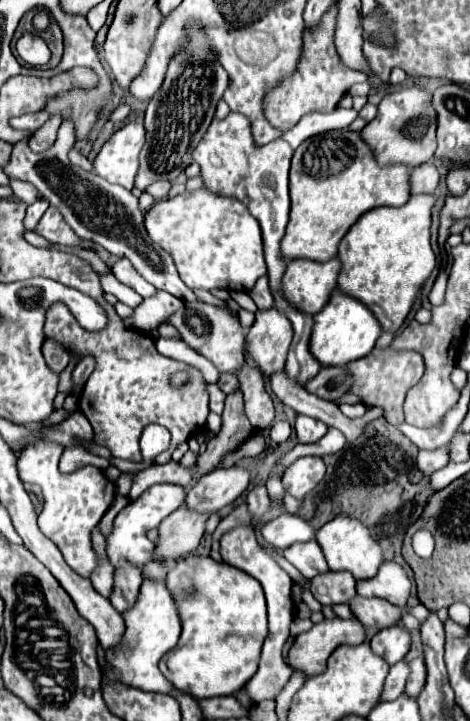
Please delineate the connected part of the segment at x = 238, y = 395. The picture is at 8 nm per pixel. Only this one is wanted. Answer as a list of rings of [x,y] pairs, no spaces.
[[[234,391],[228,395],[226,399],[226,407],[222,413],[222,429],[208,441],[208,447],[202,455],[198,455],[198,467],[200,471],[208,473],[210,469],[214,469],[220,459],[234,451],[248,435],[252,433],[250,421],[244,415],[244,399],[242,399],[242,391]]]

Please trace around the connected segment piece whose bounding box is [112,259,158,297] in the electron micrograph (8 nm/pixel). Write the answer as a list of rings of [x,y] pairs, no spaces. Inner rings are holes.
[[[120,259],[114,267],[112,267],[112,273],[118,277],[118,281],[122,281],[124,285],[128,285],[128,287],[132,287],[136,293],[140,293],[142,297],[152,297],[158,289],[152,285],[152,283],[148,283],[134,267],[132,267],[132,263],[128,261],[128,259]]]

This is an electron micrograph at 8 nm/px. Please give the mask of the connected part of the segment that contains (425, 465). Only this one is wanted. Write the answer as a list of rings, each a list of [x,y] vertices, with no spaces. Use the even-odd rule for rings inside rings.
[[[442,447],[438,451],[420,451],[416,457],[416,465],[422,471],[422,475],[430,477],[434,471],[448,465],[448,447]]]

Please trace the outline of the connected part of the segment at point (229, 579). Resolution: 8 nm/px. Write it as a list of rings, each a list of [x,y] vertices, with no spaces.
[[[188,555],[176,561],[176,565],[168,571],[166,587],[174,595],[178,617],[182,623],[182,635],[176,649],[172,649],[164,657],[166,667],[159,667],[160,671],[178,689],[190,693],[196,699],[232,695],[240,691],[246,679],[252,679],[254,671],[258,669],[258,655],[262,651],[262,643],[268,633],[266,599],[262,595],[262,585],[236,567],[230,567],[226,563],[216,563],[210,557]]]

